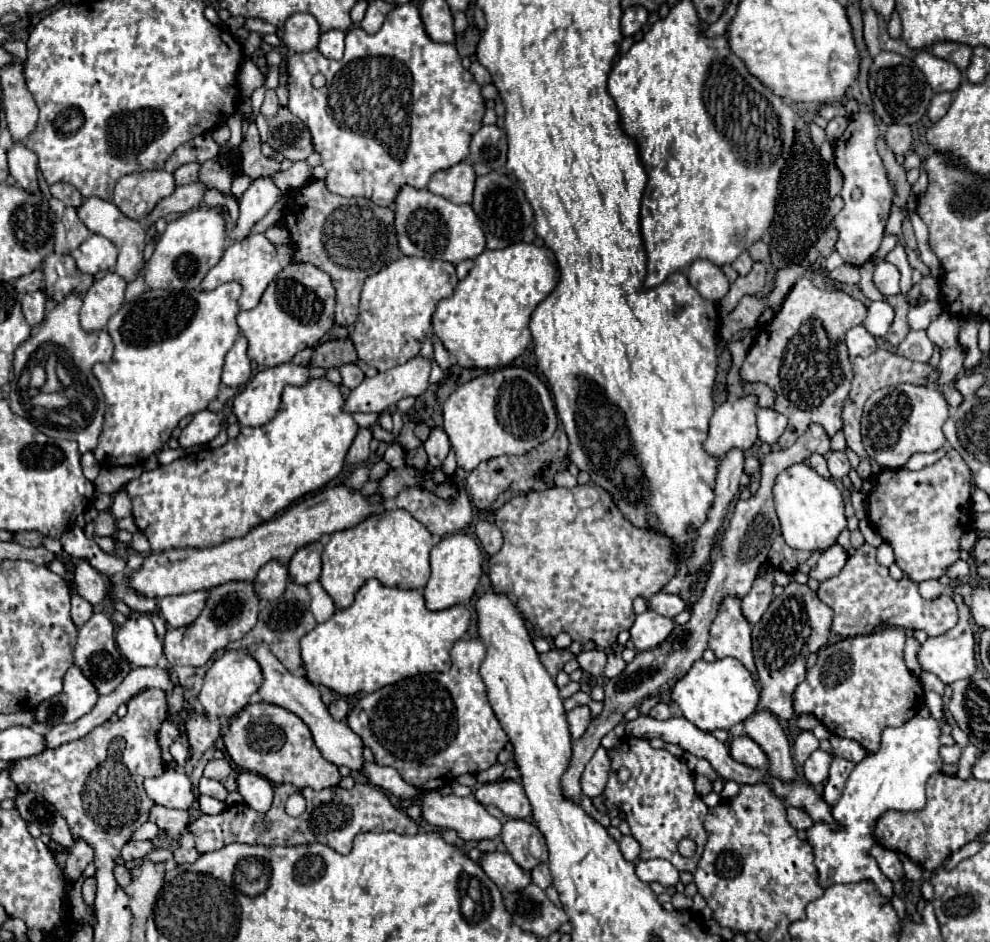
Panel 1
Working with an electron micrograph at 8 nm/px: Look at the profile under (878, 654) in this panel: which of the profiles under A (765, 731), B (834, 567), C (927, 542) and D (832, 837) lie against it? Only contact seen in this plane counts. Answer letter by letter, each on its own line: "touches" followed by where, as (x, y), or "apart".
A: apart
B: apart
C: apart
D: touches (890, 726)

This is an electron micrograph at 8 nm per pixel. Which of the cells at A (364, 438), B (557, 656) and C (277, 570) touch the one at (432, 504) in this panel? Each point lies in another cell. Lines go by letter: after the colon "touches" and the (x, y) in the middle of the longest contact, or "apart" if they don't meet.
A: apart
B: apart
C: apart

